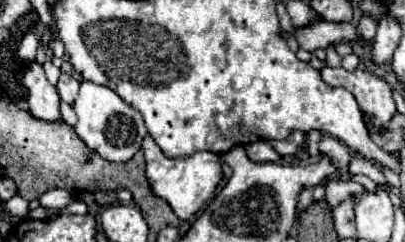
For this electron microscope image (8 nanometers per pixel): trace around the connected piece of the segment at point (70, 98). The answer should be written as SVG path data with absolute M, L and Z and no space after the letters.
M62 73L56 87L58 87L58 93L60 93L60 97L62 97L64 103L74 103L74 99L76 99L76 95L78 95L80 81L78 81L76 77L72 77L72 75Z

